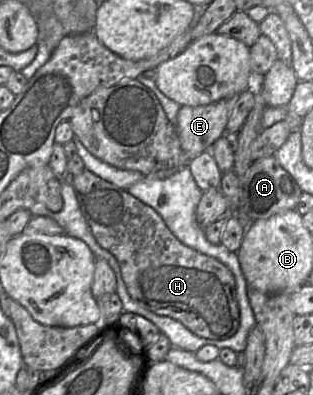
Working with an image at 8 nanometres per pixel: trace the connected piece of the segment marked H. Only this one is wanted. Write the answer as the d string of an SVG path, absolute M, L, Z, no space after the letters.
M88 170L68 178L92 235L118 261L134 302L157 315L181 322L202 338L223 340L237 332L240 311L236 284L226 265L181 243L151 206L126 190Z

